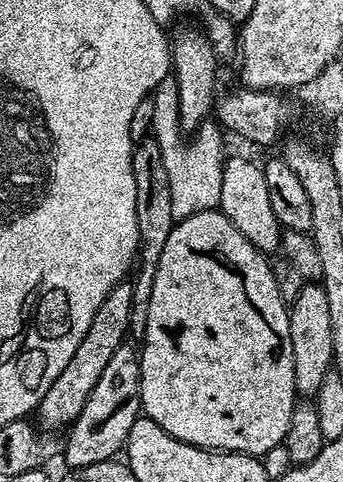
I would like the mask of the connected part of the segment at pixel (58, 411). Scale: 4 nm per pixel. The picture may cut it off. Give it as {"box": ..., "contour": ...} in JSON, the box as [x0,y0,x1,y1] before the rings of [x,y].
{"box":[37,280,133,432],"contour":[[[127,280],[118,282],[109,292],[109,296],[101,300],[101,308],[97,308],[97,316],[93,316],[89,324],[89,332],[85,332],[85,340],[77,344],[77,352],[73,352],[73,360],[65,364],[65,372],[61,372],[57,380],[53,380],[49,392],[41,396],[37,417],[40,422],[38,425],[44,431],[59,432],[59,429],[62,431],[70,427],[71,423],[77,420],[77,416],[81,416],[81,408],[85,408],[85,400],[89,400],[89,392],[93,392],[97,380],[101,380],[101,371],[105,368],[105,364],[109,364],[113,352],[117,352],[117,348],[124,345],[128,337],[131,329],[132,304],[133,288],[131,282]]]}

